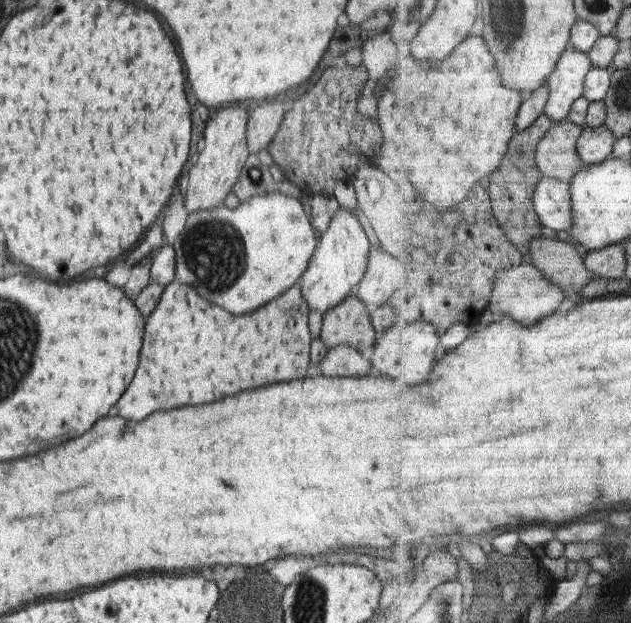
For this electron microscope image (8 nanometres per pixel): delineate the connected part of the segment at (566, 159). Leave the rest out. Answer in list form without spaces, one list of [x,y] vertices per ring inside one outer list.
[[[566,118],[557,122],[542,139],[538,163],[546,176],[572,183],[577,173],[590,167],[590,163],[579,152],[580,138],[585,128],[571,118]]]

